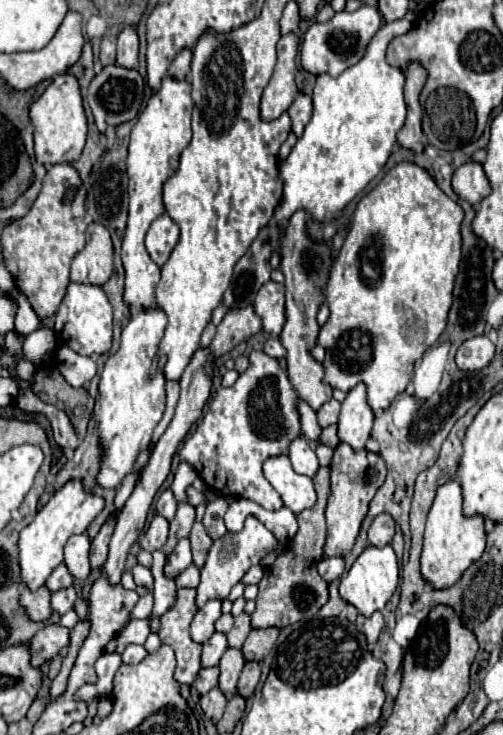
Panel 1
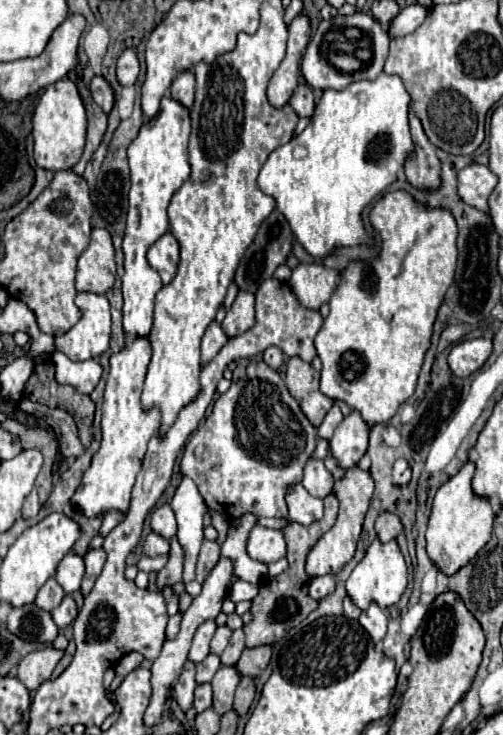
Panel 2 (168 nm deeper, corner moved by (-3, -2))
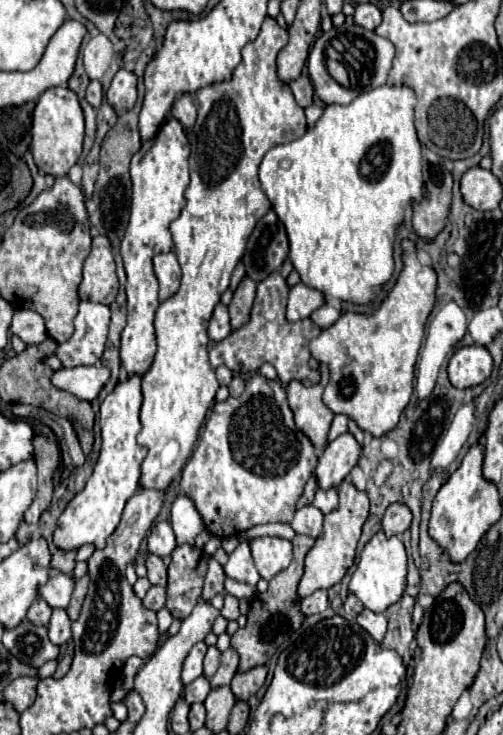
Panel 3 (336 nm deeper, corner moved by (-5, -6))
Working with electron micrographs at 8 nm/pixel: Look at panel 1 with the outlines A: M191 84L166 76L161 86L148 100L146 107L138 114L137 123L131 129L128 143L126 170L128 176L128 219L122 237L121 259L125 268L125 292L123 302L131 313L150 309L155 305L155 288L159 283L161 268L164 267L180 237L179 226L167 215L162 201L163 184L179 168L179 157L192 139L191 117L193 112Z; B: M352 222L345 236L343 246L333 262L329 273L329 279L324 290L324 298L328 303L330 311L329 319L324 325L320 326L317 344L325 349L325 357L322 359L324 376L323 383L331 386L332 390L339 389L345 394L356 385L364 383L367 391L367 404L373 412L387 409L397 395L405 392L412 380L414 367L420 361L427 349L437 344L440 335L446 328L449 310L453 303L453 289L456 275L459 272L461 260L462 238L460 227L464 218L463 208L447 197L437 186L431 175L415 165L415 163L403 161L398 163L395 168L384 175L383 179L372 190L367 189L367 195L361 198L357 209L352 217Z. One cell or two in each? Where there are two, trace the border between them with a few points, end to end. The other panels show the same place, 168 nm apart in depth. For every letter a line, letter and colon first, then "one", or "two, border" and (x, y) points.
A: two, border (165, 213), (163, 212), (148, 227), (143, 242), (148, 256), (160, 268)
B: one

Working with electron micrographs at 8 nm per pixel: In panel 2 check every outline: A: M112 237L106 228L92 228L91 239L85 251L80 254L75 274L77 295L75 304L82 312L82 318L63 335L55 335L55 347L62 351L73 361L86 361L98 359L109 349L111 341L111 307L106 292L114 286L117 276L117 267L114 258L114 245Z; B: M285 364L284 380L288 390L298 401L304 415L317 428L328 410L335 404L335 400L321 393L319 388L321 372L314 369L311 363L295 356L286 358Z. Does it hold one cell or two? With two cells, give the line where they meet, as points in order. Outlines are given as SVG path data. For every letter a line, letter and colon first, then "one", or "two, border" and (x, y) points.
A: two, border (77, 292), (91, 291), (104, 294)
B: one

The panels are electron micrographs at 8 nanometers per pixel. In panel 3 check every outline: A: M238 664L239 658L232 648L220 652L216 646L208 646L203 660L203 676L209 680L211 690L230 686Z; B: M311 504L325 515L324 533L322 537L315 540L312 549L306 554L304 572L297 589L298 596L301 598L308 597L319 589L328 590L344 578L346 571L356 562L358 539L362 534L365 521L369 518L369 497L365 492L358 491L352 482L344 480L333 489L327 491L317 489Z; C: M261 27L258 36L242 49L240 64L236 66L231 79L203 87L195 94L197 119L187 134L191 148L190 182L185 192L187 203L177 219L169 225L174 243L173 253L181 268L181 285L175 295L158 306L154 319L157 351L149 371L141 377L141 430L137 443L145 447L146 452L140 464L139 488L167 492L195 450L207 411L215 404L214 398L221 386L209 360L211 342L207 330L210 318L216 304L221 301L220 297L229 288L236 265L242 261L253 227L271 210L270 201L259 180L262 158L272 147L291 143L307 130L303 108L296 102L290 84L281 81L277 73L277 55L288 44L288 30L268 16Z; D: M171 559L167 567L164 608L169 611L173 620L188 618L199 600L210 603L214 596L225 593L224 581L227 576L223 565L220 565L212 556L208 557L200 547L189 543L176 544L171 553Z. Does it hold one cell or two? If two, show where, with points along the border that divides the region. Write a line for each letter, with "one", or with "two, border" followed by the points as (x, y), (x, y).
A: two, border (221, 652), (218, 668), (209, 680)
B: two, border (335, 487), (338, 504), (325, 515)
C: one
D: two, border (209, 557), (201, 590), (201, 599)

